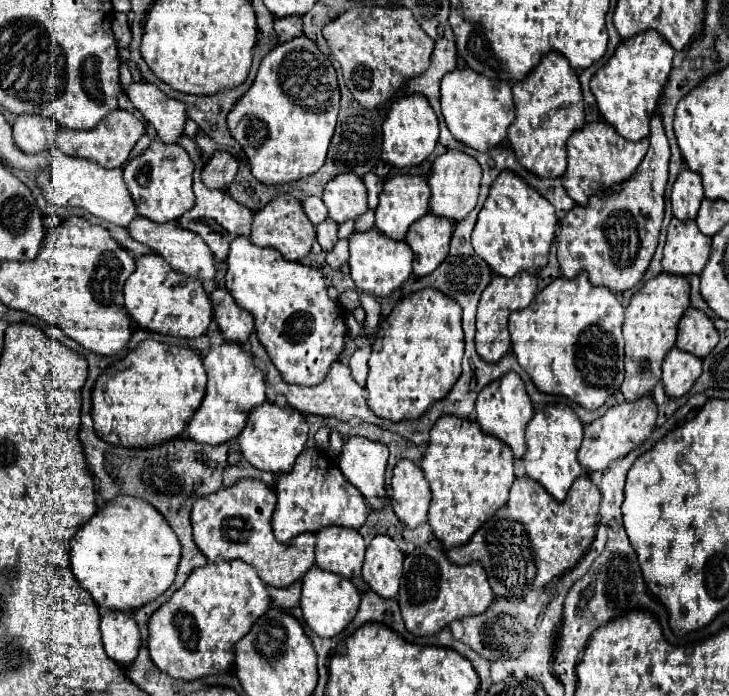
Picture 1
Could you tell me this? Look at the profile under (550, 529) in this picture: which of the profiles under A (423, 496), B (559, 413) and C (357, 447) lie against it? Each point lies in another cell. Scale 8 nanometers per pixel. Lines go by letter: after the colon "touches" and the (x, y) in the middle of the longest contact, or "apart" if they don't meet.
A: apart
B: touches (549, 492)
C: apart

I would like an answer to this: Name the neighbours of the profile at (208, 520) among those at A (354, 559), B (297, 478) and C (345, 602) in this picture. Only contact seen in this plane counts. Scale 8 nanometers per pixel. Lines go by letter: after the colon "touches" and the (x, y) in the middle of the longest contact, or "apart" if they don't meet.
A: touches (314, 549)
B: touches (271, 524)
C: touches (307, 570)

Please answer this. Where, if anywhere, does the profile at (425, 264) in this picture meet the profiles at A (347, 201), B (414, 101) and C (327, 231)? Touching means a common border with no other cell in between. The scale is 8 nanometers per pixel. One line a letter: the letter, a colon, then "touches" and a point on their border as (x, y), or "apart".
A: apart
B: apart
C: apart

